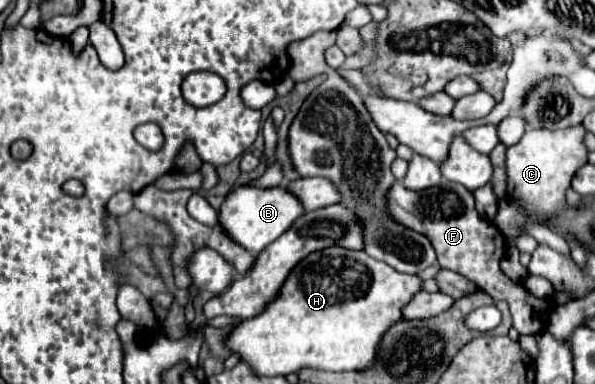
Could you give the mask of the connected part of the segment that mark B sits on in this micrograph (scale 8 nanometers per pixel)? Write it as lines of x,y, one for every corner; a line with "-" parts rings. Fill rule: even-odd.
285,186
275,188
239,188
231,192
231,196
221,206
221,226
233,240
237,240
243,248
247,248
253,254
259,254
263,248
267,248
273,240
277,240
283,232
289,230
289,226
303,214
303,204
297,196
293,196

